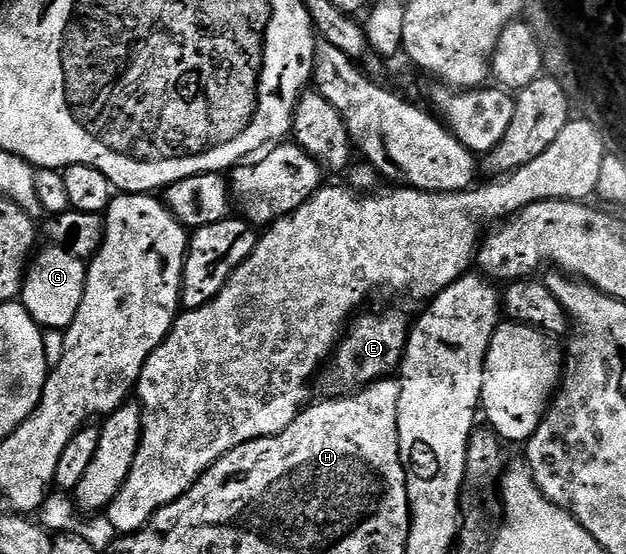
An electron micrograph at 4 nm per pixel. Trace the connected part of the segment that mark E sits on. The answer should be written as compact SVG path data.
M391 309L388 313L363 313L350 322L345 336L336 345L333 356L326 362L325 368L318 374L317 389L323 392L322 396L327 399L346 397L352 393L371 385L374 381L382 381L388 375L394 374L398 370L404 352L407 348L407 334L409 332L409 320L403 313Z

